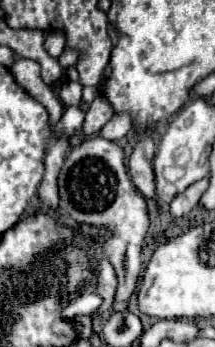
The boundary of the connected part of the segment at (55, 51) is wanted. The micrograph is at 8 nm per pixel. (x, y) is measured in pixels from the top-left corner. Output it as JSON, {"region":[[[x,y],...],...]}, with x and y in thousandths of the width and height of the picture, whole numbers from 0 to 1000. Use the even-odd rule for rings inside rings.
{"region":[[[228,92],[219,115],[209,115],[209,144],[247,161],[274,167],[284,150],[302,138],[302,104],[284,104],[284,92]]]}

